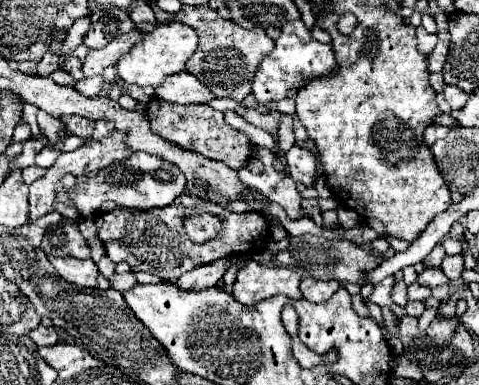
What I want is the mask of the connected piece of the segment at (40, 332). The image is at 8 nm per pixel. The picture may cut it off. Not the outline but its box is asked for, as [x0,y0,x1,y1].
[29,325,59,347]

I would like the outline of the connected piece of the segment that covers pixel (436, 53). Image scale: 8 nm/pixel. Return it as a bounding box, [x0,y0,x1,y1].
[429,33,449,73]

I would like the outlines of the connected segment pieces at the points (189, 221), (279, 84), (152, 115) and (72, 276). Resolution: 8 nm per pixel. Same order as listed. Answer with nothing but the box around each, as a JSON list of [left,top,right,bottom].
[[185,209,221,243],[253,19,337,105],[147,97,253,169],[49,255,97,287]]

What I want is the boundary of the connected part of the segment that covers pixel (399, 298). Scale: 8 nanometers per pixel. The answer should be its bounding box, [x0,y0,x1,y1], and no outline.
[391,281,407,307]

